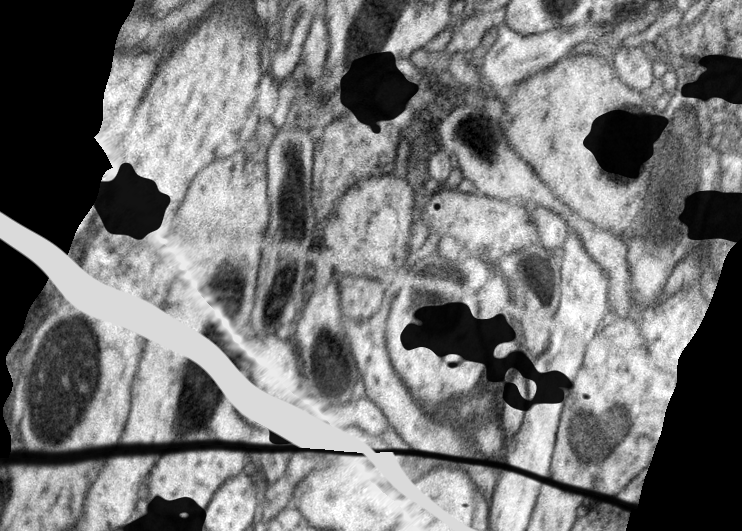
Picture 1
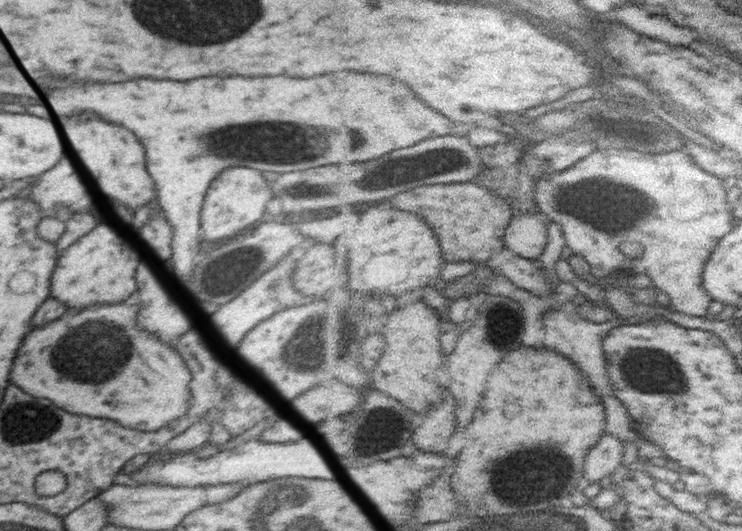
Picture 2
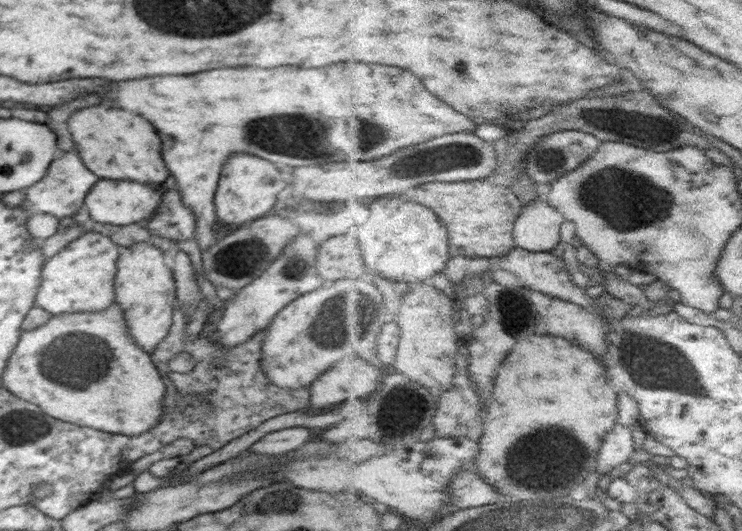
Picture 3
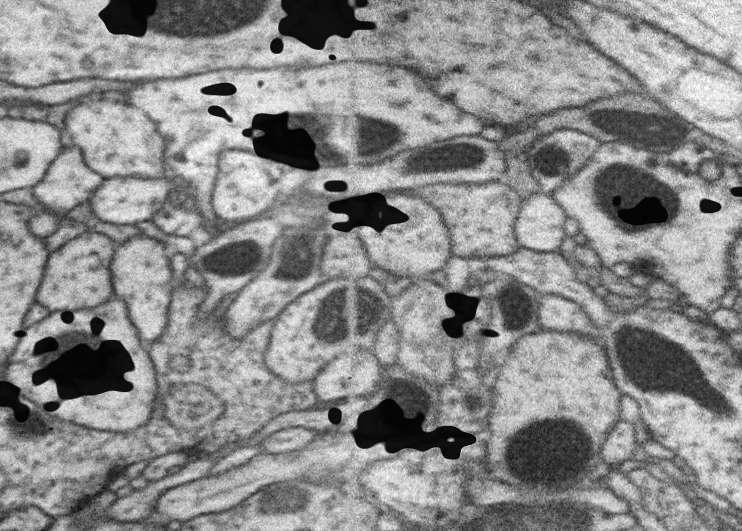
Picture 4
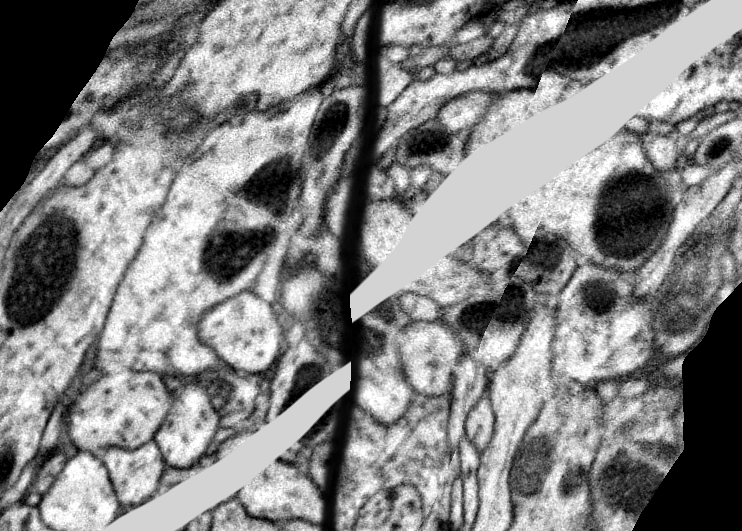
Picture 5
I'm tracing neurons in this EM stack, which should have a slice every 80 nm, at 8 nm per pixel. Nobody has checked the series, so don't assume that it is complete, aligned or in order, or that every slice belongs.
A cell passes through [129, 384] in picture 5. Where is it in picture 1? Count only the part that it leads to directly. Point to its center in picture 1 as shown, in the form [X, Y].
[182, 483]

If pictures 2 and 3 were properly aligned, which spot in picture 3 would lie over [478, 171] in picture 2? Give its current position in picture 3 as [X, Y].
[482, 168]

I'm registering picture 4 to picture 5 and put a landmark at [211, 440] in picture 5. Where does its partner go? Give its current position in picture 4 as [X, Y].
[138, 220]

